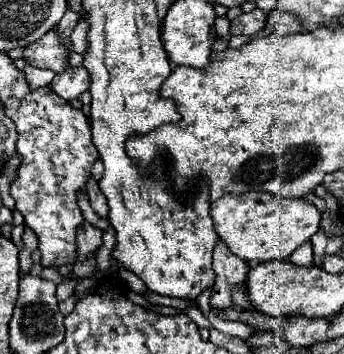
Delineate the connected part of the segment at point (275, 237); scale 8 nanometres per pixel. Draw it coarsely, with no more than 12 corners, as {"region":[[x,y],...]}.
{"region":[[264,193],[210,203],[232,255],[288,259],[318,231],[320,211]]}

